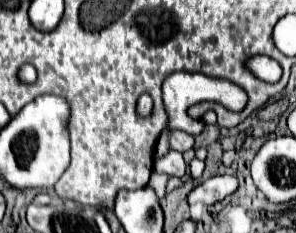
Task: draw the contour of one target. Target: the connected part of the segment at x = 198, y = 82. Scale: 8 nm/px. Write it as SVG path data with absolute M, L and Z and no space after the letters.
M174 72L174 74L170 74L170 76L164 80L162 92L164 92L166 110L168 110L168 114L170 114L170 124L168 124L168 128L166 128L166 130L160 134L160 138L158 138L158 144L156 144L156 158L164 156L164 154L168 152L168 136L166 136L168 130L172 130L172 128L188 130L188 134L192 134L192 136L196 136L196 134L202 132L204 122L202 122L202 120L192 120L192 118L186 114L186 110L188 110L192 104L206 102L206 100L214 100L214 102L218 102L218 104L222 104L222 106L228 106L228 108L234 110L234 112L242 112L242 110L246 108L246 102L248 102L248 96L246 96L246 92L244 92L240 86L236 86L236 84L232 84L232 82L226 82L226 80L222 80L222 78L216 80L216 78L210 78L210 76L204 76L204 74L190 74L190 72Z

